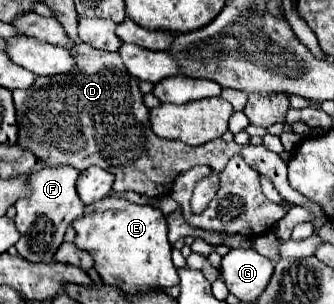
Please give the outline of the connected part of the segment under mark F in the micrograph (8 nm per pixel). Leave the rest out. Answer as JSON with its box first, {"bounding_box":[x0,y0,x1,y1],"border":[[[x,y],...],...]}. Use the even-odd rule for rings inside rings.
{"bounding_box":[16,165,84,263],"border":[[[60,165],[60,167],[44,167],[28,175],[30,197],[22,197],[16,201],[16,227],[20,231],[20,241],[16,243],[18,253],[28,261],[44,261],[50,263],[56,249],[62,243],[66,227],[72,225],[76,217],[84,213],[84,203],[78,197],[76,181],[80,177],[80,169]]]}

